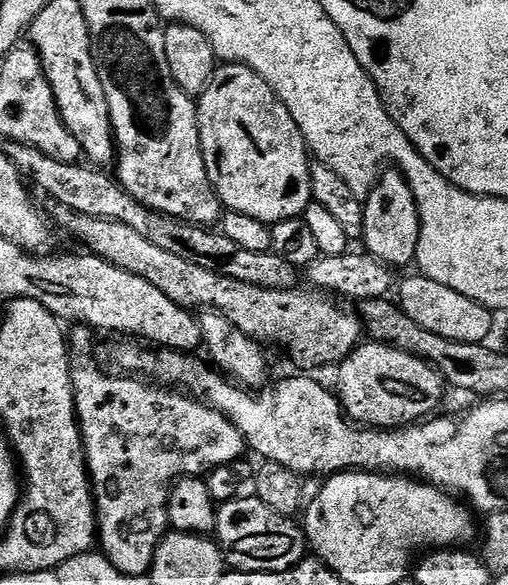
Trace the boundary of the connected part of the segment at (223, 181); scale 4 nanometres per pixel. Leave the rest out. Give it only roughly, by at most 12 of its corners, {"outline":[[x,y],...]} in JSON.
{"outline":[[225,63],[196,106],[222,206],[301,217],[311,154],[251,67]]}

